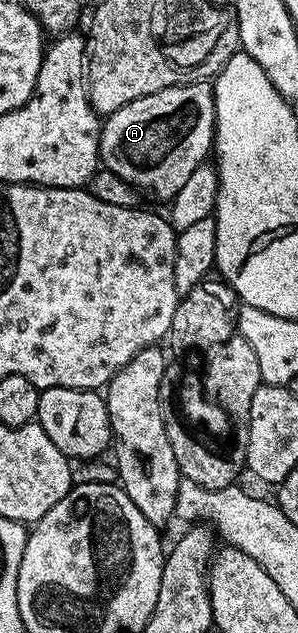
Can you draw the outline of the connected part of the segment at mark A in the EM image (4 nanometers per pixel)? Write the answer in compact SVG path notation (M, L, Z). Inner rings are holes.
M198 78L189 84L177 84L156 94L136 98L120 110L109 113L102 126L98 155L101 167L112 170L112 174L120 174L120 178L138 189L139 193L146 195L147 192L158 200L169 202L180 190L180 186L188 182L192 170L207 163L213 146L214 85L207 81L205 84L202 78Z

